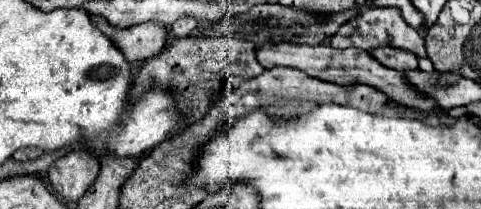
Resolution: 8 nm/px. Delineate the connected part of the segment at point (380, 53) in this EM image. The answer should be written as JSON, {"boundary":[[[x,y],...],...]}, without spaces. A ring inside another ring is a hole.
{"boundary":[[[377,46],[371,50],[371,54],[387,68],[395,68],[395,70],[415,70],[417,68],[417,56],[401,48]]]}

